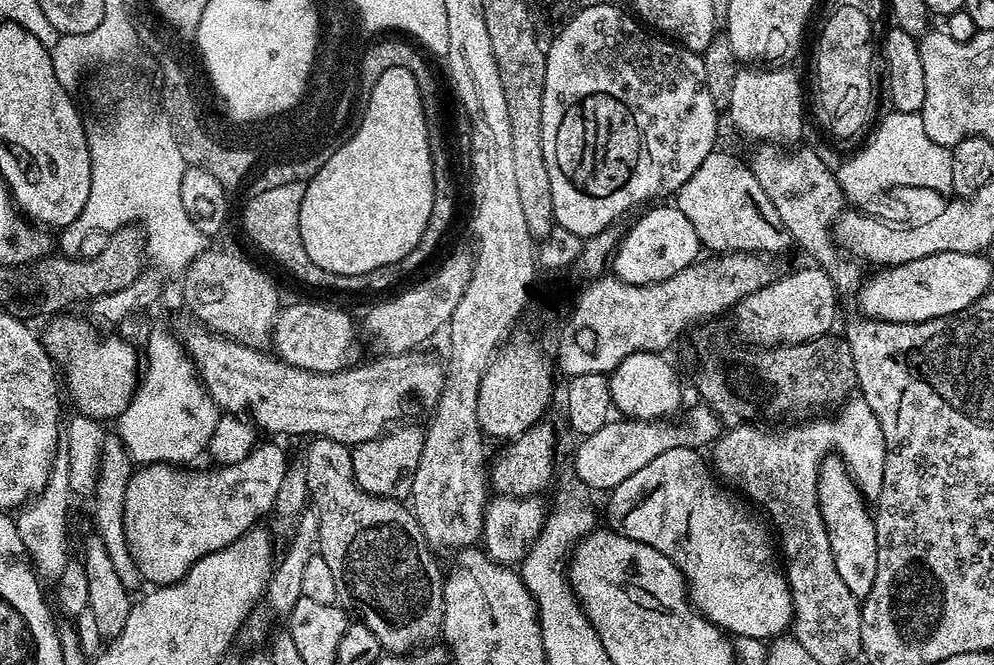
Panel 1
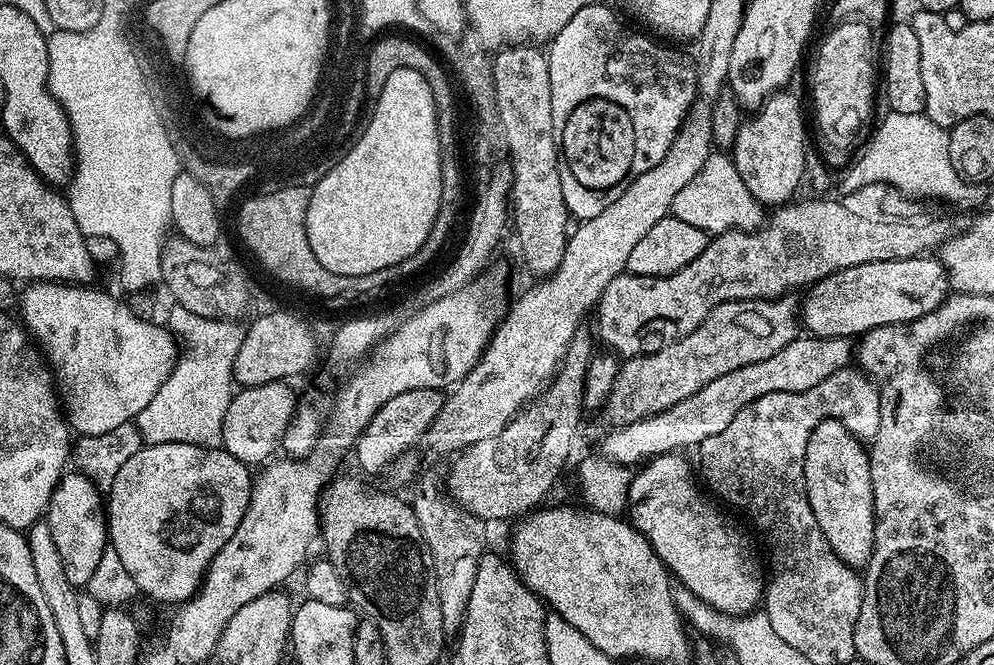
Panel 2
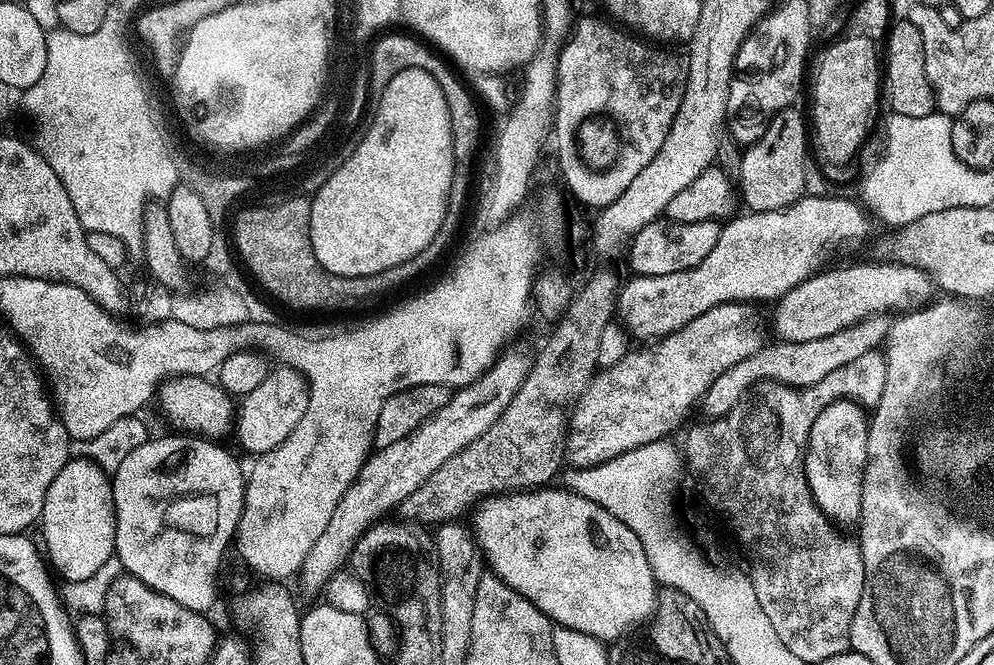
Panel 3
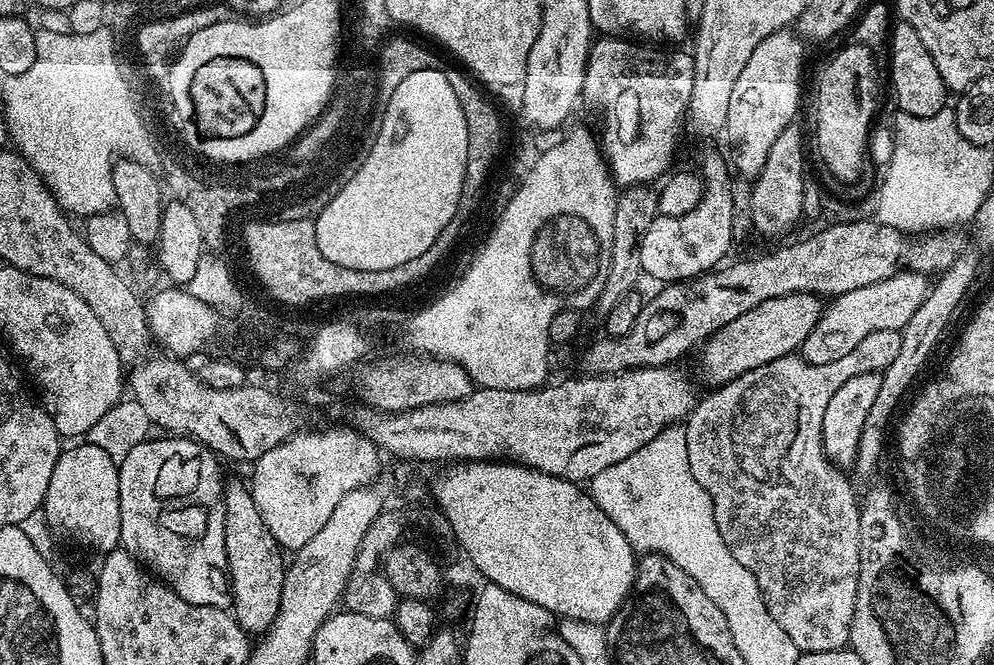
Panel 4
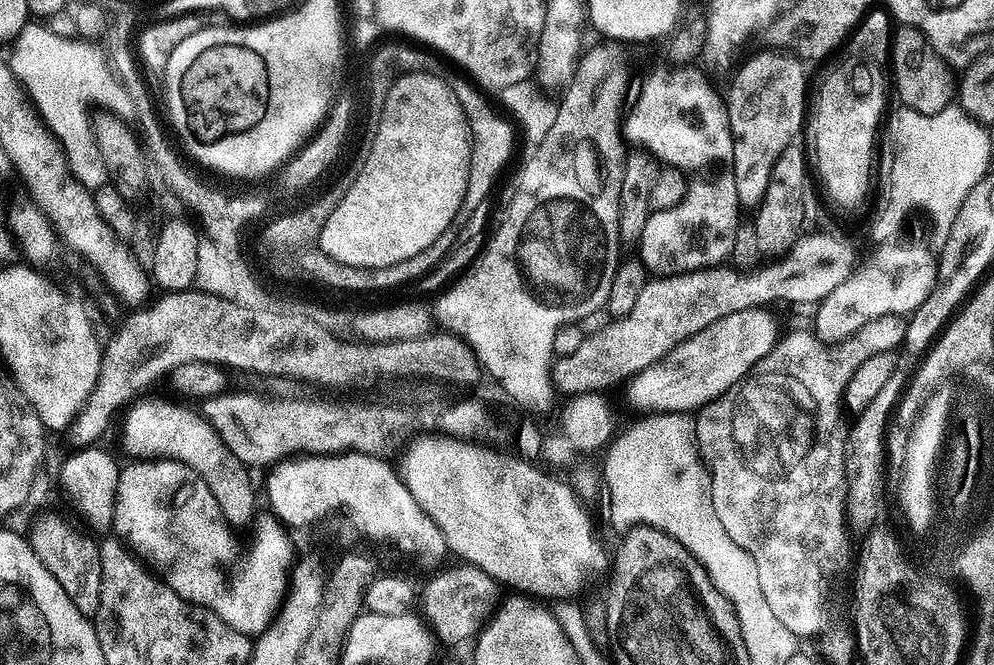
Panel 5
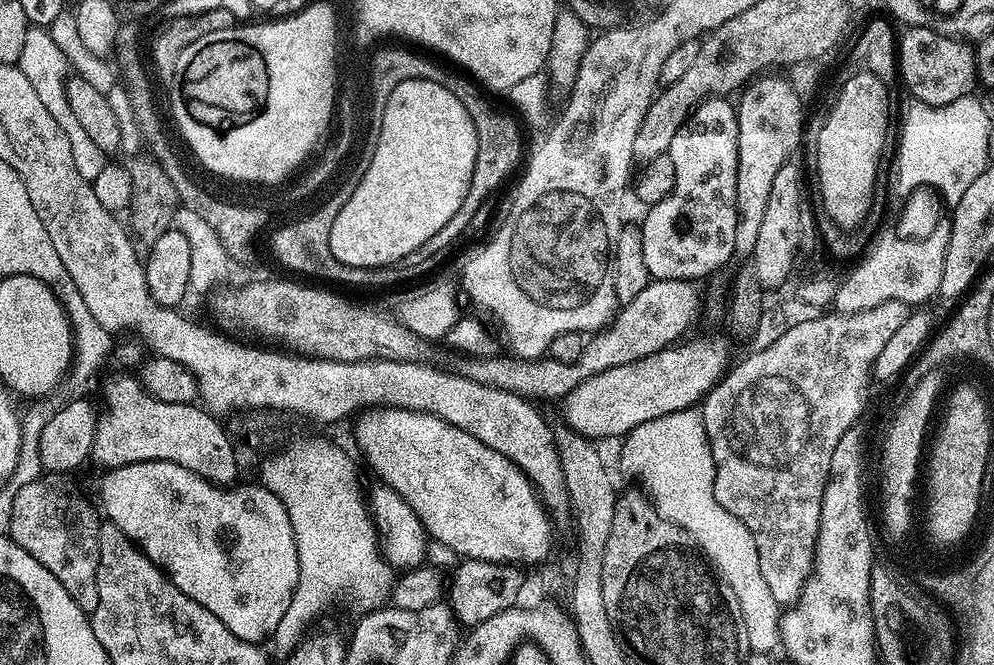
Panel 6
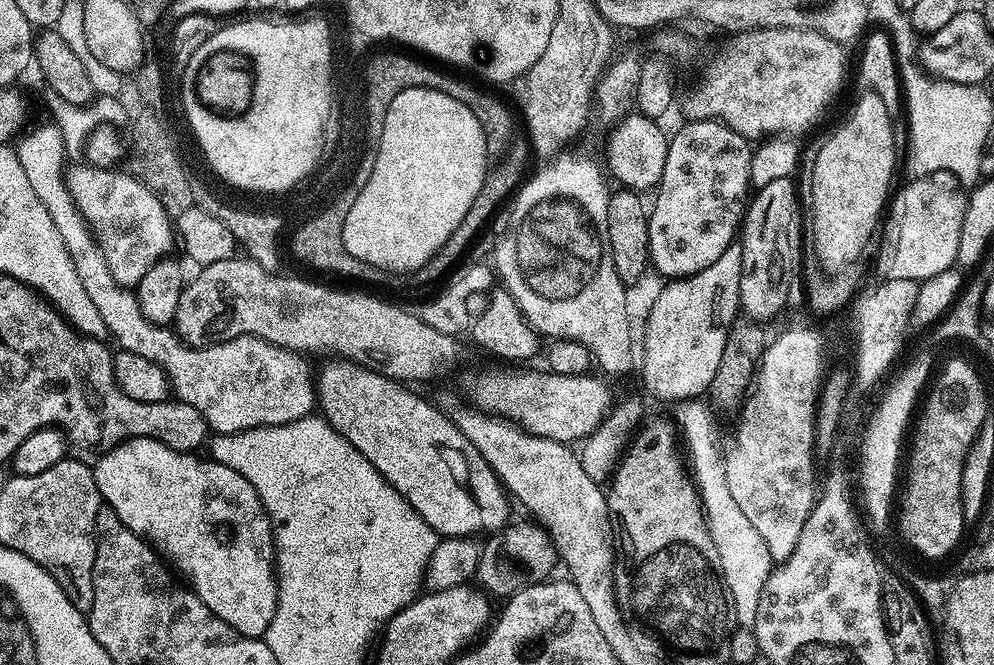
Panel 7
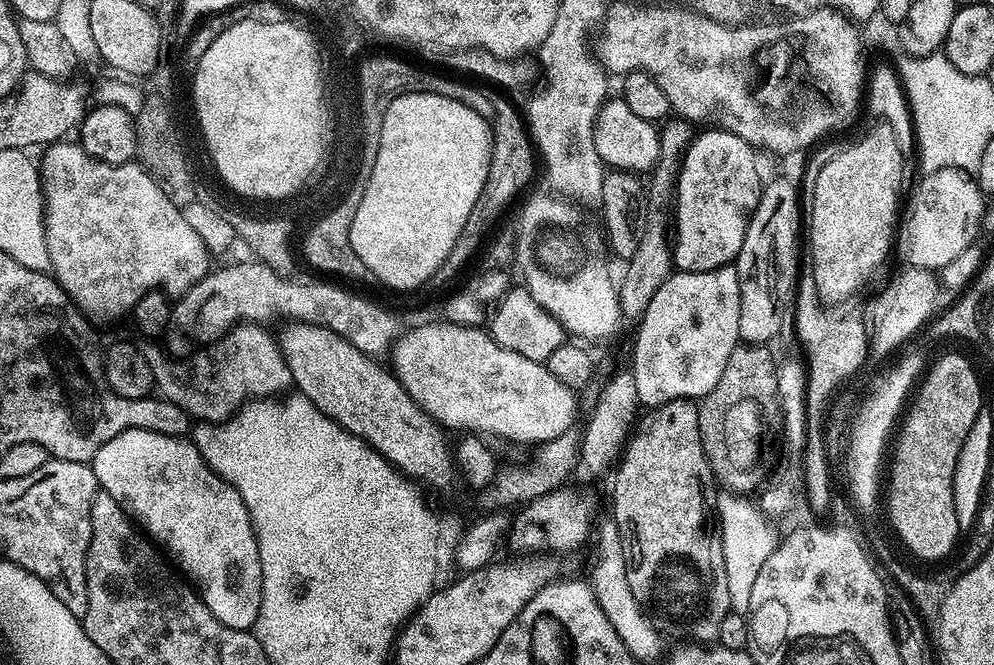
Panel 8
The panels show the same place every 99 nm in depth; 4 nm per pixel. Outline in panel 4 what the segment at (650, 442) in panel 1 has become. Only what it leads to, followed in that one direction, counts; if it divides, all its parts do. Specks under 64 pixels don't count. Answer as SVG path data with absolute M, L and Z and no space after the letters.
M901 270L882 282L874 282L870 286L862 286L858 290L850 290L846 294L835 297L832 304L823 309L810 334L806 338L802 355L811 364L834 362L850 354L874 330L903 330L906 322L910 322L910 314L922 306L928 296L930 280L925 273Z

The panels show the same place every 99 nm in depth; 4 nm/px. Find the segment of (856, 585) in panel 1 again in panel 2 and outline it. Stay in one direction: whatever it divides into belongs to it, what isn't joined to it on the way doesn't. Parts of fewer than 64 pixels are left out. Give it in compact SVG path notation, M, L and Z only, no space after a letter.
M823 420L811 432L806 446L806 462L803 463L803 477L806 478L807 498L818 521L822 534L826 534L826 542L830 542L830 550L846 562L846 566L863 570L870 562L870 554L874 550L874 490L870 482L869 449L860 445L857 433L848 428L840 420Z

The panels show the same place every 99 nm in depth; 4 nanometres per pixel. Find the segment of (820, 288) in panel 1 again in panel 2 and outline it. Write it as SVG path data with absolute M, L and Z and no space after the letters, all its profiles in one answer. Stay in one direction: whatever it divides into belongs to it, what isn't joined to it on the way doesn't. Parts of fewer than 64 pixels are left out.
M785 294L771 300L731 300L722 302L697 326L693 332L686 334L678 342L670 346L662 346L662 350L651 352L645 356L629 356L621 363L620 373L610 390L610 398L604 403L602 415L609 420L609 425L621 426L633 424L639 420L650 418L662 410L670 410L670 406L678 406L682 398L690 398L690 394L698 394L702 386L710 386L714 378L722 374L730 374L730 370L738 370L742 366L750 366L754 362L762 362L770 358L770 354L778 354L790 341L797 339L798 304L792 301L791 295Z

